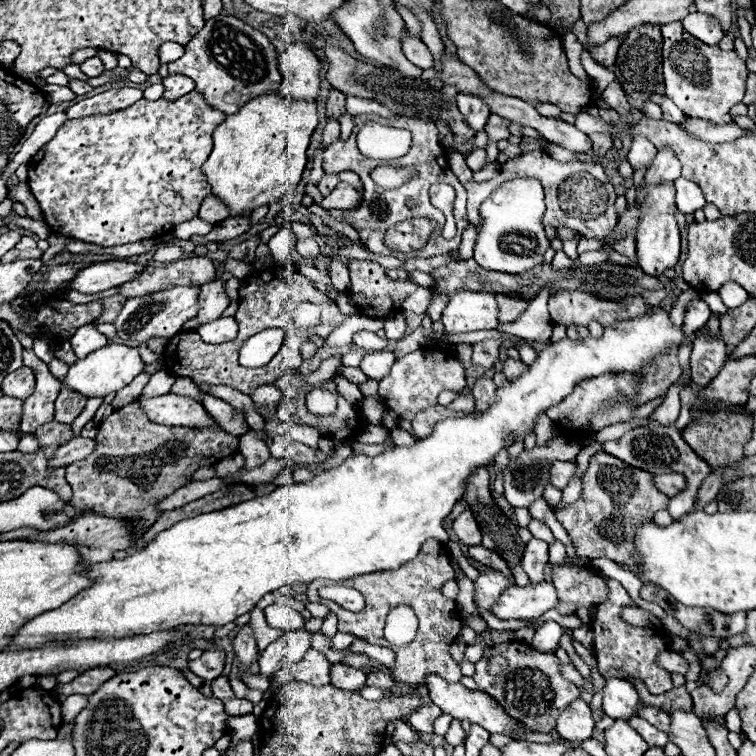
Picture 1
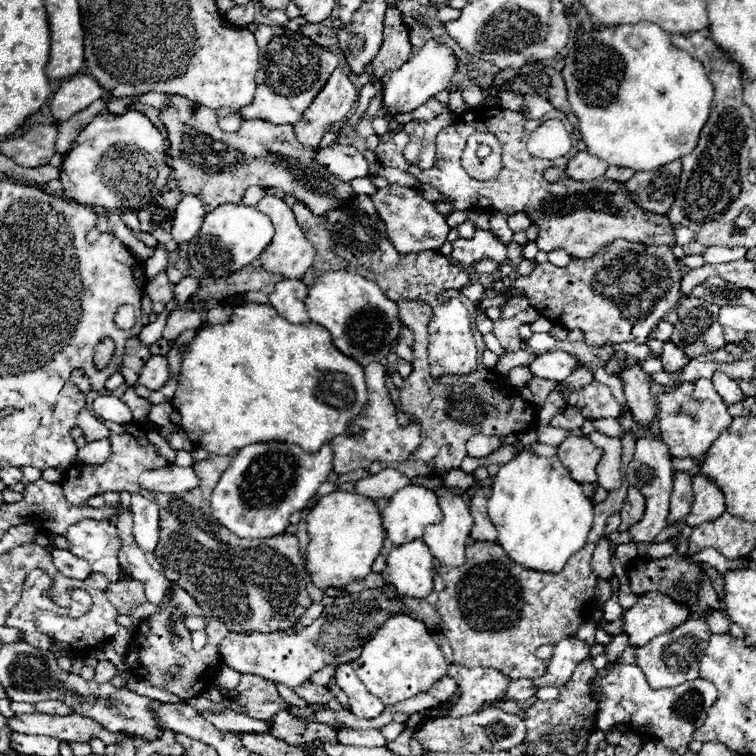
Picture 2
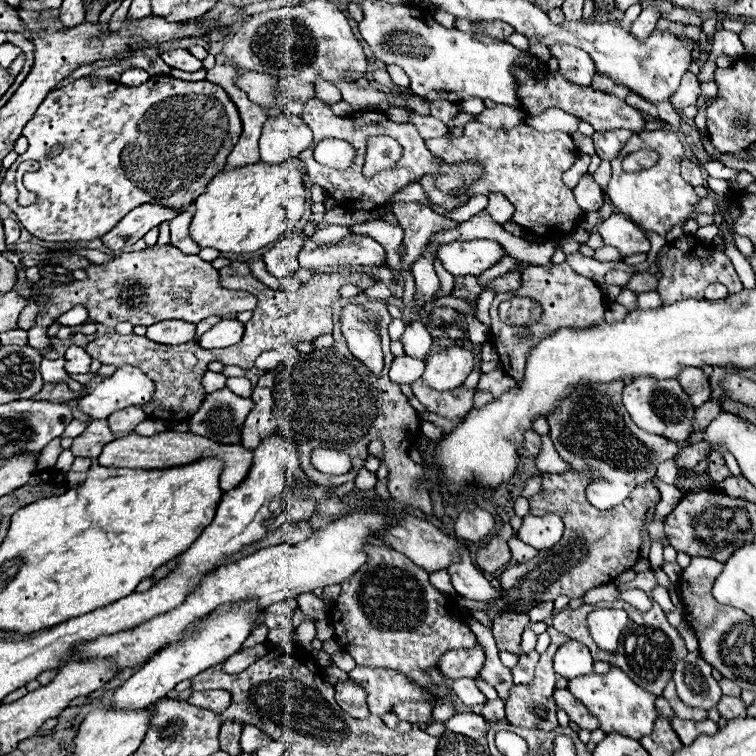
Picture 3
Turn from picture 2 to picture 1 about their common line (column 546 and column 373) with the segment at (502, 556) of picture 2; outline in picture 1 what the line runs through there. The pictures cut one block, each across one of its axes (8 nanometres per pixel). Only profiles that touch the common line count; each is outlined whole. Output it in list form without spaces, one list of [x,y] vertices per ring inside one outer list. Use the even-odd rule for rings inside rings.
[[[430,538],[422,544],[416,560],[408,562],[406,566],[400,566],[396,570],[380,570],[380,572],[372,572],[372,574],[364,574],[358,578],[348,578],[346,582],[330,582],[330,580],[314,580],[308,586],[308,602],[320,602],[324,606],[330,608],[330,612],[334,612],[338,616],[338,630],[340,632],[350,632],[360,640],[366,640],[370,644],[376,646],[384,646],[396,652],[396,664],[388,670],[396,680],[400,682],[408,682],[408,684],[424,684],[426,674],[438,674],[448,682],[460,682],[460,668],[458,664],[452,660],[450,656],[450,646],[456,640],[460,628],[462,628],[462,620],[458,616],[456,610],[456,602],[448,600],[440,594],[440,588],[444,582],[454,578],[454,570],[450,566],[450,558],[444,552],[442,542]],[[332,584],[342,584],[342,586],[350,586],[358,592],[362,592],[366,606],[360,612],[348,612],[344,608],[340,608],[338,604],[324,600],[318,596],[318,590],[322,586],[332,586]],[[398,604],[410,604],[418,616],[418,632],[416,638],[406,644],[406,646],[394,646],[390,644],[384,634],[384,620],[388,616],[388,612]]]

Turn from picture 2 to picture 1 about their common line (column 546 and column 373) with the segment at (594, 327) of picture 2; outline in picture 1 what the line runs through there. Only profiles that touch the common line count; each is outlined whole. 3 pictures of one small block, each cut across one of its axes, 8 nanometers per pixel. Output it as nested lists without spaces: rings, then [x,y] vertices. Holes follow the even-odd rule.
[[[350,260],[350,288],[348,296],[356,302],[362,316],[386,318],[394,316],[402,302],[418,288],[412,282],[390,280],[386,270],[376,262]]]

